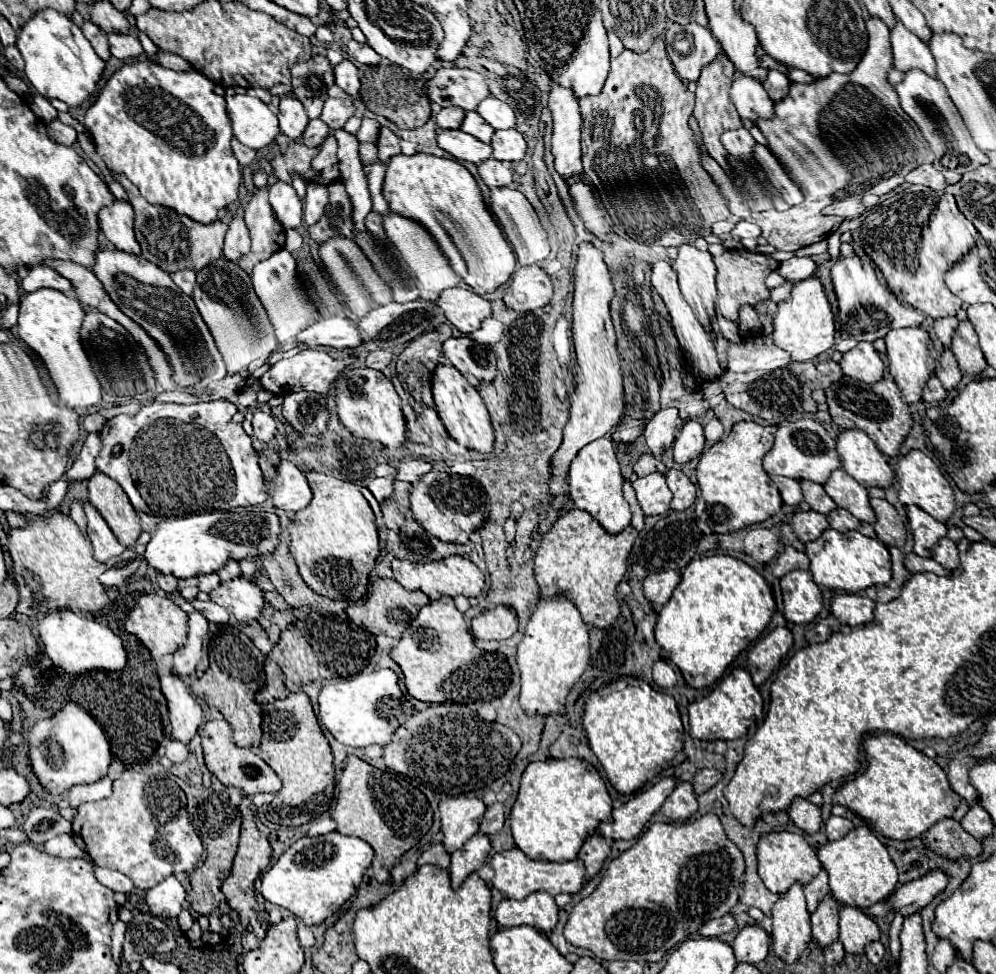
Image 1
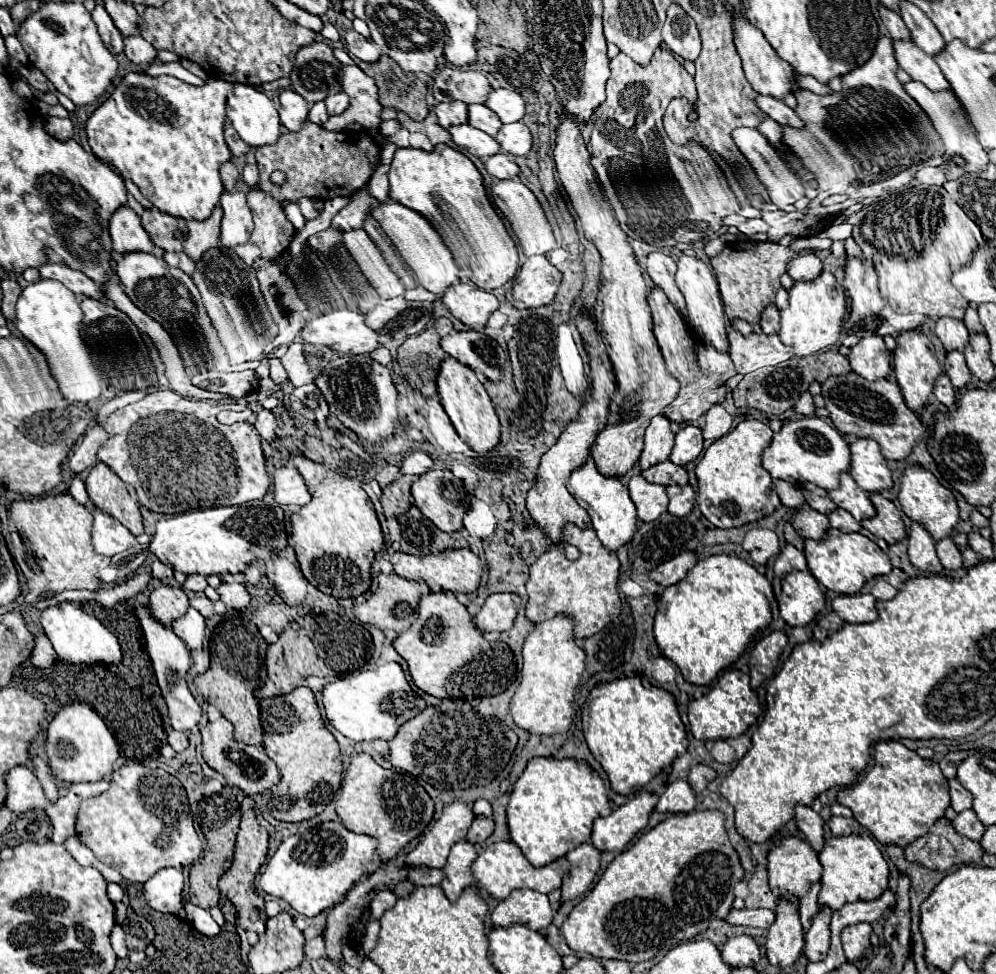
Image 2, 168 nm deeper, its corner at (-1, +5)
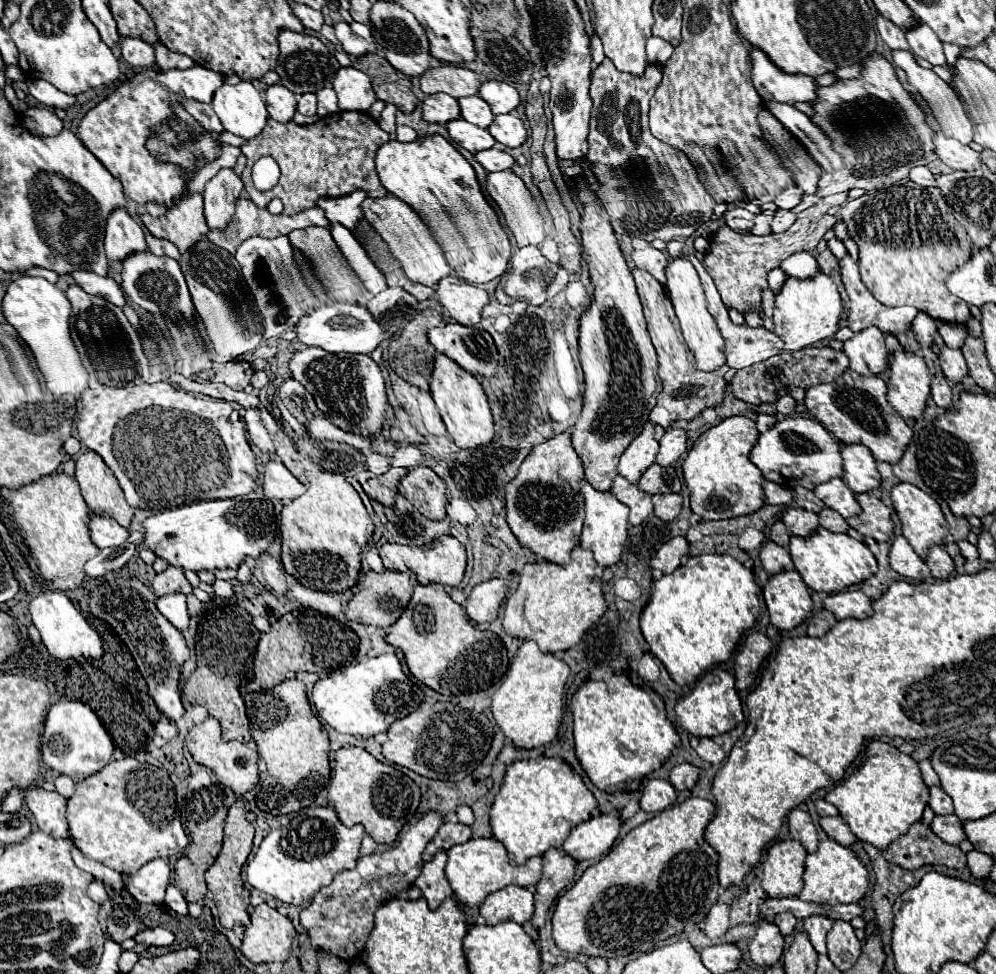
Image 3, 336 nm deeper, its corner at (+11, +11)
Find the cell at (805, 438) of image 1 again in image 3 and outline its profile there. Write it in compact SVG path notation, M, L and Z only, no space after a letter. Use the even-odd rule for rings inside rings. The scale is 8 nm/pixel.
M790 416L760 434L750 452L750 462L760 468L766 480L778 482L786 488L804 486L808 490L814 490L818 484L842 476L840 444L818 420L804 416Z

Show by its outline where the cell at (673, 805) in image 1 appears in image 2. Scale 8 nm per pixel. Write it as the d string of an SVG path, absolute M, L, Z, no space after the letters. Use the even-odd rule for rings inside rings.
M676 780L666 786L662 798L658 798L656 812L664 814L680 814L680 812L692 812L694 810L694 792L686 780Z

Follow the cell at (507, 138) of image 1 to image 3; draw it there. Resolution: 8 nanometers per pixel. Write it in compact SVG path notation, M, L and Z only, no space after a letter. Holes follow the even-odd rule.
M514 114L496 116L494 122L488 126L488 132L494 136L496 142L504 144L506 148L518 148L526 140L526 128L522 120Z

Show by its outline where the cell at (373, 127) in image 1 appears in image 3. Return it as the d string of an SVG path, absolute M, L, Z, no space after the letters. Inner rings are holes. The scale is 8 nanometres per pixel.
M386 104L386 108L382 110L382 116L380 116L380 120L378 120L378 126L380 126L384 132L388 132L388 134L392 134L392 132L396 130L394 112L396 112L396 106L394 106L394 104Z

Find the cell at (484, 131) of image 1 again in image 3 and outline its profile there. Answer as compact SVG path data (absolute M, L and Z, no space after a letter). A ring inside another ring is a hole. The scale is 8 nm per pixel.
M468 96L468 98L460 98L458 100L460 110L462 110L462 118L474 126L480 128L488 128L490 122L494 120L494 114L490 112L488 104L480 98L480 96Z

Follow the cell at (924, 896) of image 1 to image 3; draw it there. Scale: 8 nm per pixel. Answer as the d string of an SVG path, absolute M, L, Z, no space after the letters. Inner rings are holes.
M816 914L816 916L804 918L804 926L802 928L810 936L810 942L812 942L814 950L818 954L826 954L828 952L826 950L826 934L832 928L832 924L834 924L834 920L828 918L828 916L824 916L824 914Z

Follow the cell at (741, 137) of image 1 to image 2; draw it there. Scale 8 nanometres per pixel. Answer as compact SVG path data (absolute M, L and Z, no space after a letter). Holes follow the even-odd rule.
M736 128L732 136L740 152L756 170L760 182L768 188L776 206L794 204L796 200L804 198L802 180L790 172L788 164L780 158L776 148L770 146L770 142L756 128Z

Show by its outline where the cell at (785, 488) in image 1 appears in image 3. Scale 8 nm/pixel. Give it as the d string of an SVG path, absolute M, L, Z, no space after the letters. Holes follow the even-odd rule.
M766 480L764 482L764 492L766 492L766 502L768 504L784 504L784 506L788 506L792 502L792 492L782 484Z

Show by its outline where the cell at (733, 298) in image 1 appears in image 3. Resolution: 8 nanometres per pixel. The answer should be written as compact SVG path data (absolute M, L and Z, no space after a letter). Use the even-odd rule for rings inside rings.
M842 192L822 198L816 206L804 210L798 214L798 220L788 228L788 232L782 234L766 234L766 236L754 236L750 232L734 232L728 226L720 226L720 230L710 240L710 250L704 256L704 268L712 276L722 302L726 308L734 308L742 314L746 312L762 312L760 296L762 290L768 288L766 274L772 268L778 268L780 262L794 252L810 252L816 248L816 244L822 240L826 230L830 230L836 222L834 216L826 214L826 210L833 206L841 206L848 201L848 193Z

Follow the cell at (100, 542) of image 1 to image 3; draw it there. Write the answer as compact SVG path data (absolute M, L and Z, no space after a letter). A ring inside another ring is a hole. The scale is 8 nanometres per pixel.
M92 516L90 518L90 536L98 548L108 548L108 546L124 544L128 538L128 530L122 528L114 518Z

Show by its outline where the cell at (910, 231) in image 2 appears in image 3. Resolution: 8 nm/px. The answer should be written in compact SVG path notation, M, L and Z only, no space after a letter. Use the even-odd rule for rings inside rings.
M908 178L898 184L848 200L840 206L850 238L860 250L860 274L870 294L884 306L914 306L928 316L950 322L966 324L970 320L968 304L952 296L944 284L952 268L970 260L972 242L962 224L952 216L938 188L920 188Z

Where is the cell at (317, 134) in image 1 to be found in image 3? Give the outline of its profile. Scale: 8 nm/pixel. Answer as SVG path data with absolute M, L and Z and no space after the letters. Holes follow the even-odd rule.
M314 94L298 96L298 112L300 114L316 114L316 96Z

